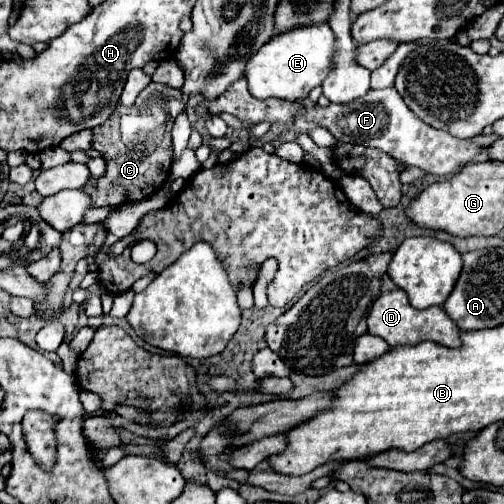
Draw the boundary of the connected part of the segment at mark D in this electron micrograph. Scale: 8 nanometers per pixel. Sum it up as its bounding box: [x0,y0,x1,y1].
[367,289,461,347]

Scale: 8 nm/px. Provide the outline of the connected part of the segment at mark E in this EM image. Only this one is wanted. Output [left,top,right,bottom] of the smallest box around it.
[243,23,335,101]

